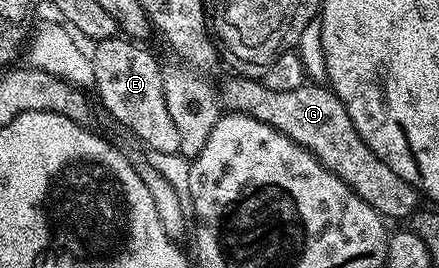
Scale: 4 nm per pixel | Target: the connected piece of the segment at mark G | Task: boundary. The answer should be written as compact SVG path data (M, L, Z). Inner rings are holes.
M227 77L221 84L221 105L224 110L232 113L244 113L253 119L261 119L261 123L269 123L277 131L281 131L293 143L305 147L314 155L321 164L333 175L337 175L350 189L354 191L369 207L378 211L380 217L390 219L390 217L410 218L416 210L420 208L421 194L418 189L414 189L393 167L389 167L361 139L361 135L353 127L353 119L349 119L349 111L345 111L345 103L337 99L337 95L331 88L323 83L305 83L293 91L269 91L269 87L263 85L262 80L251 77Z

